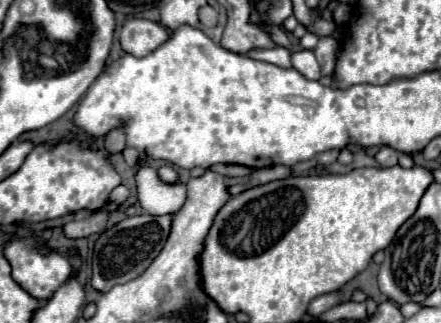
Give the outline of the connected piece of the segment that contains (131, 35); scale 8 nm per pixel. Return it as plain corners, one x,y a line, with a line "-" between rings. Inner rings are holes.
143,18
125,20
119,30
121,48
133,56
147,56
149,52
153,52
153,48
161,46
167,38
169,34
163,26

